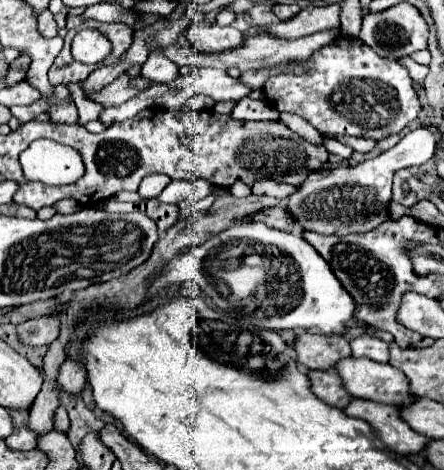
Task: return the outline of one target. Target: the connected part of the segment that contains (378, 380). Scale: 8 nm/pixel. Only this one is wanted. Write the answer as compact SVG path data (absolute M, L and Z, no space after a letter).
M345 357L335 363L335 371L345 391L353 397L387 405L405 405L411 399L407 377L393 365L383 365L367 357Z

